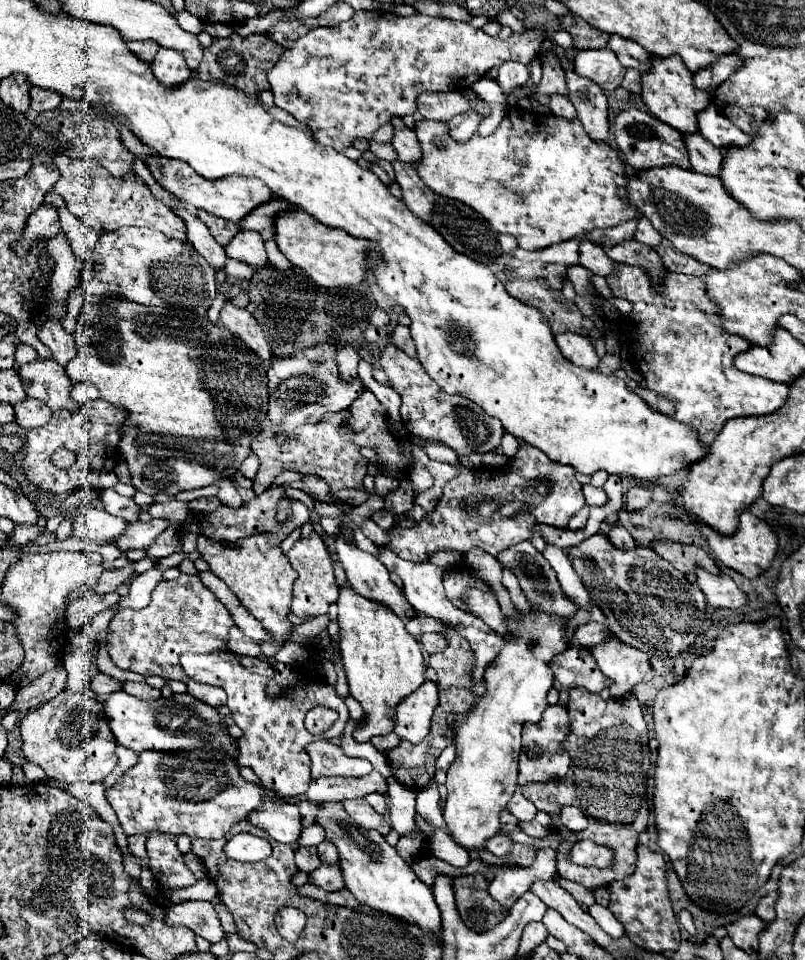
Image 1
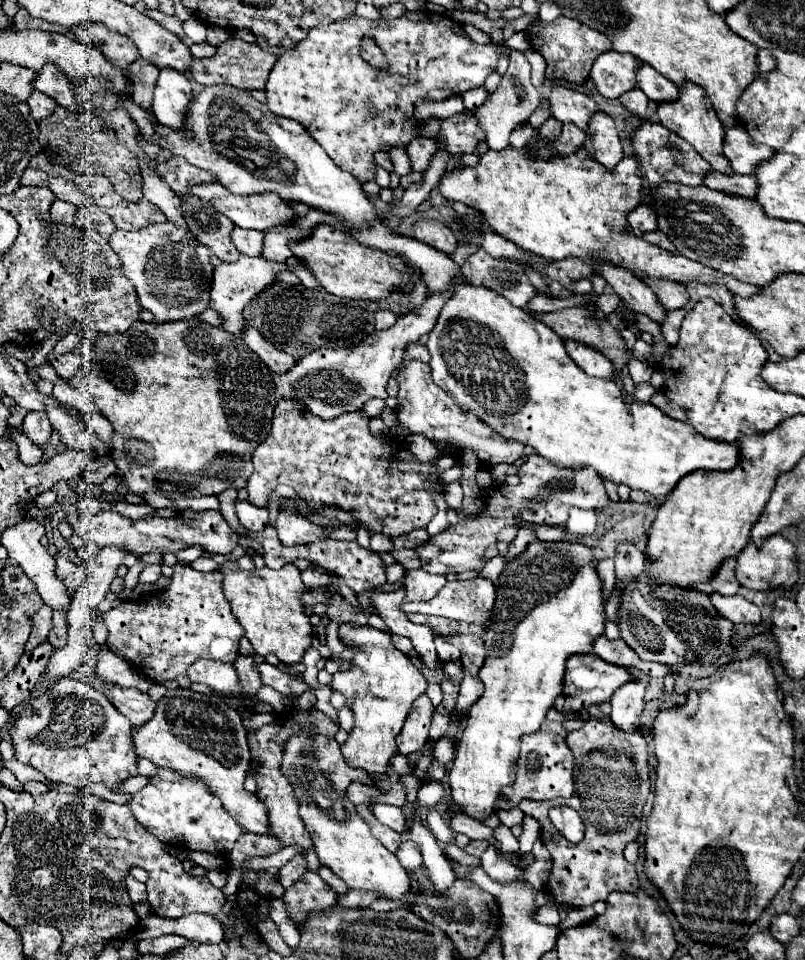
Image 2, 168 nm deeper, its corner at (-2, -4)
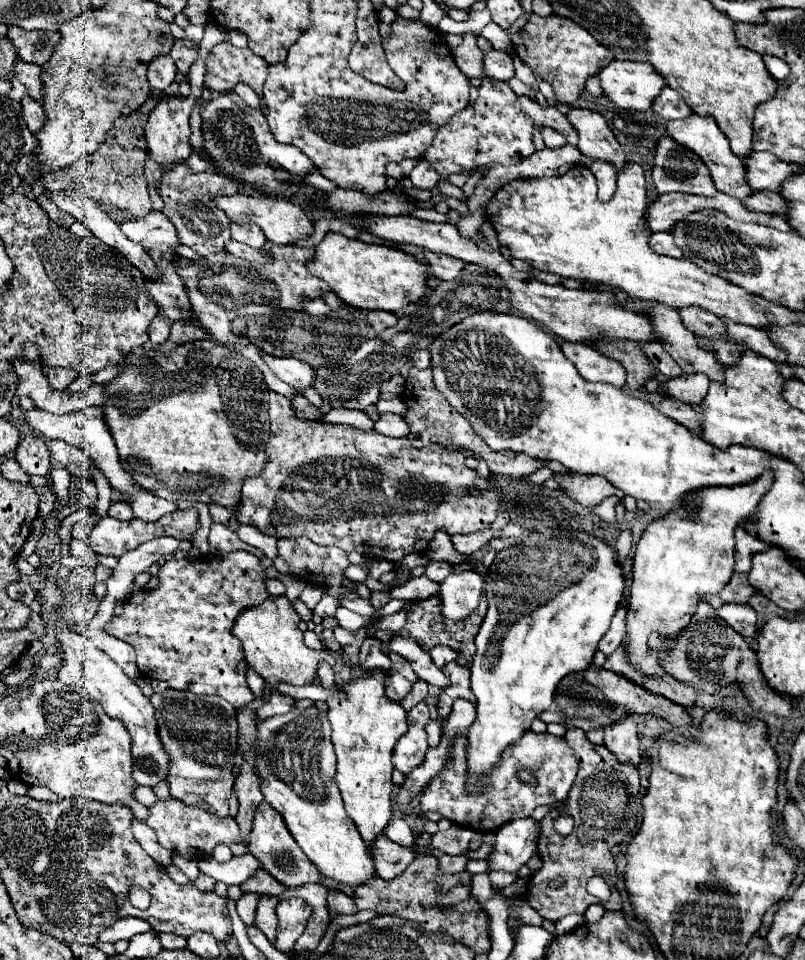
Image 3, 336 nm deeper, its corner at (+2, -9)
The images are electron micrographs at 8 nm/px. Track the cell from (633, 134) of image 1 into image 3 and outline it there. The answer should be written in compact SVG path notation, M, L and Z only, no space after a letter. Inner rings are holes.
M660 137L656 143L652 179L658 195L680 191L712 197L718 193L700 157L680 147L672 137Z

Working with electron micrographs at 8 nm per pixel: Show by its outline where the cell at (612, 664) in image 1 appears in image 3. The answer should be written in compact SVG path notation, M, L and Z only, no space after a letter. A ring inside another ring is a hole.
M628 713L628 717L622 717L620 721L612 723L606 727L604 735L604 745L614 751L618 761L622 763L640 763L640 739L638 739L638 729L634 723L634 715Z

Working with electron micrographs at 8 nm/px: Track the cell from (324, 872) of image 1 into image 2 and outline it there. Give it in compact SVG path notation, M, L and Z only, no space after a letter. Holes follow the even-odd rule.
M304 872L294 886L286 888L282 900L286 904L288 918L296 928L300 928L306 924L310 914L332 908L338 896L316 872Z

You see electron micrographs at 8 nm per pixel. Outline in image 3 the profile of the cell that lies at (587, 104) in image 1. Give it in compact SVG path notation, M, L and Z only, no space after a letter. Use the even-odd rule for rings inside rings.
M592 161L590 169L597 180L598 197L602 201L608 201L616 191L616 175L618 173L616 173L615 167L608 161Z

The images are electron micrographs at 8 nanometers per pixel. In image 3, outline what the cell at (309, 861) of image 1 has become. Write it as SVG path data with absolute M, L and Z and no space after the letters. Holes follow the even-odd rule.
M266 869L256 871L246 883L242 883L240 887L244 893L258 893L258 895L280 895L284 893L286 885L280 885L280 881L276 881Z

